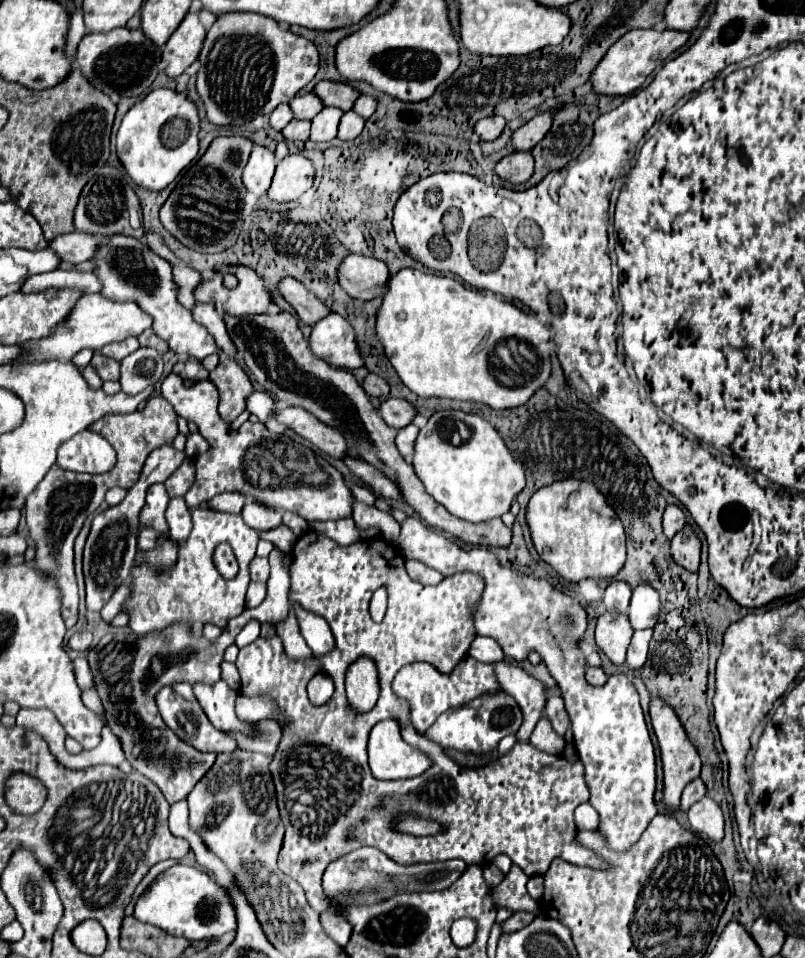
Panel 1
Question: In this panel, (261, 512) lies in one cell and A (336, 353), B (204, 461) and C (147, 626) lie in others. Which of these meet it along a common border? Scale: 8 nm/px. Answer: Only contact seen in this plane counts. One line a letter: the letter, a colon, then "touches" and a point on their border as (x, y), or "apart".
A: apart
B: touches (274, 508)
C: touches (248, 525)

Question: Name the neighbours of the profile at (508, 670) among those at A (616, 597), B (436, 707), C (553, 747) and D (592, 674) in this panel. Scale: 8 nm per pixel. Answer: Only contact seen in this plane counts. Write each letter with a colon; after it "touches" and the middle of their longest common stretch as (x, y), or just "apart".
A: apart
B: touches (497, 678)
C: touches (534, 727)
D: apart

